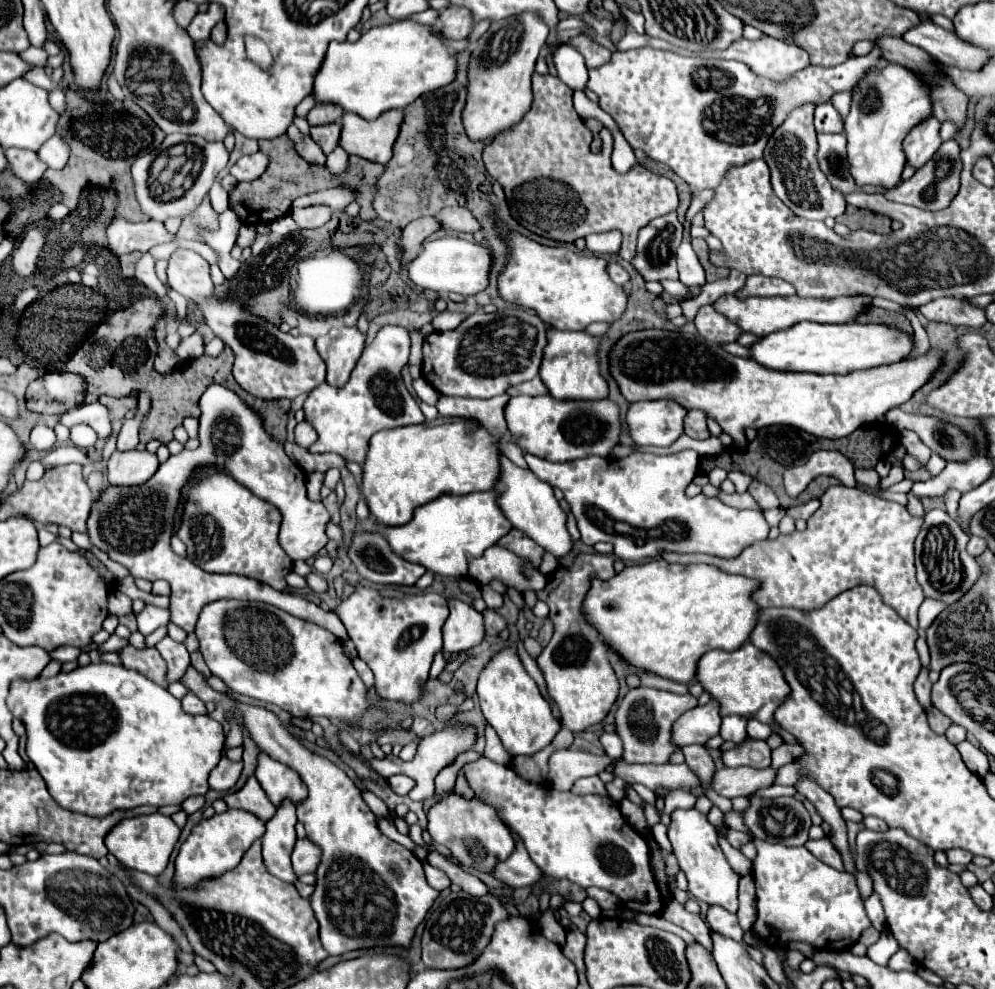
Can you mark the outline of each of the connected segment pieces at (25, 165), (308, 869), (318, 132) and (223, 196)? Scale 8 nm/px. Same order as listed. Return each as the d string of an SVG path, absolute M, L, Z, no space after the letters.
M6 149L6 159L8 159L8 169L24 183L24 185L34 185L40 181L42 173L48 169L34 151L26 149Z
M298 839L296 847L292 851L292 867L296 875L304 873L314 873L316 867L320 865L320 847L316 847L310 839Z
M334 123L334 125L328 125L328 127L312 127L310 135L320 145L320 149L324 151L324 155L330 155L336 149L336 145L338 145L340 125Z
M218 181L210 189L210 201L212 201L214 211L218 211L218 213L224 213L228 209L228 193L222 189L222 185Z

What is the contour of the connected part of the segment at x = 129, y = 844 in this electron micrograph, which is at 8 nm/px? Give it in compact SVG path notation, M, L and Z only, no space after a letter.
M152 813L152 815L142 815L142 817L120 821L106 835L106 847L128 869L158 877L166 869L166 863L170 859L170 853L178 841L178 837L180 837L180 829L170 817L166 817L162 813Z

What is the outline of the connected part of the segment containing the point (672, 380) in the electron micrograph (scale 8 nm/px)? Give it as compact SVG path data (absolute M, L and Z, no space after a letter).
M644 329L622 335L608 353L610 375L618 383L622 397L628 403L642 399L672 399L680 403L684 409L700 409L708 419L714 419L724 433L728 433L736 445L746 445L744 431L748 427L762 429L768 425L790 425L802 429L820 439L840 439L856 431L858 427L876 421L876 417L886 415L888 409L906 403L916 389L920 389L928 377L940 365L940 359L934 351L914 359L914 361L898 361L892 365L876 367L870 371L854 371L848 375L816 375L816 373L788 373L788 371L772 371L752 359L742 359L726 353L716 343L708 343L700 335L684 333L684 331L666 331L666 329Z

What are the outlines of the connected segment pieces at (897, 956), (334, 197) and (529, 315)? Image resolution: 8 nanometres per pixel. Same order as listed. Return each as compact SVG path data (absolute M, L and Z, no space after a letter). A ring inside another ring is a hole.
M896 951L892 957L890 957L890 961L888 961L888 967L892 969L892 971L900 971L900 969L908 969L908 971L916 971L916 961L912 959L912 955L908 955L908 951Z
M326 189L320 193L312 193L306 197L298 197L293 202L293 207L310 207L310 205L328 205L334 211L342 211L354 197L346 189Z
M506 307L506 313L500 309L492 315L474 313L468 315L452 331L434 331L424 339L422 345L422 377L440 393L440 395L460 395L460 397L494 397L502 395L508 387L528 381L538 375L538 365L542 359L542 349L546 345L546 327L544 323L528 309Z

